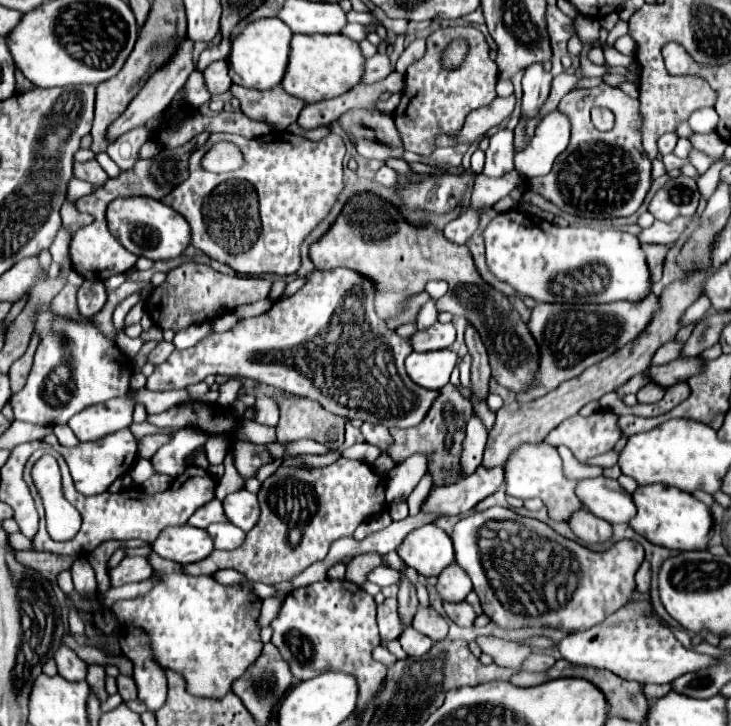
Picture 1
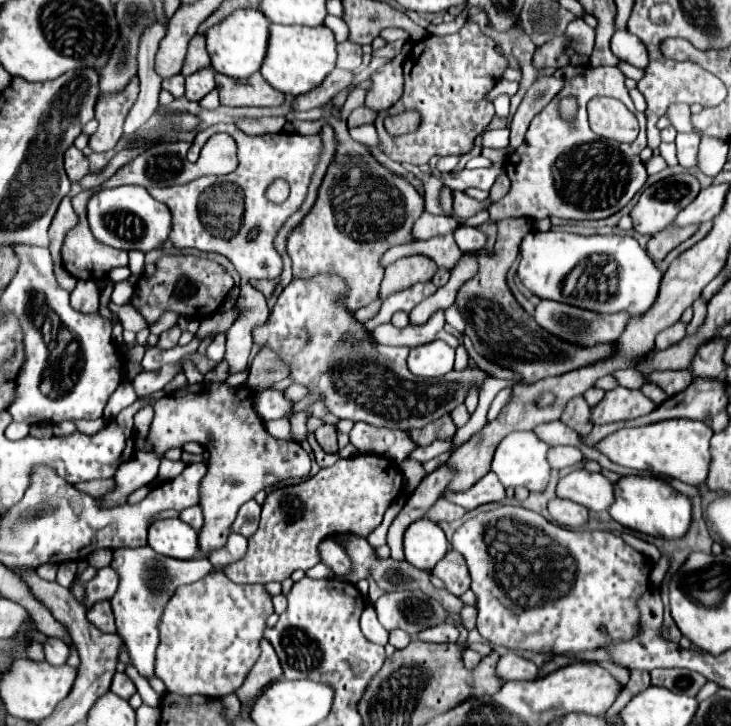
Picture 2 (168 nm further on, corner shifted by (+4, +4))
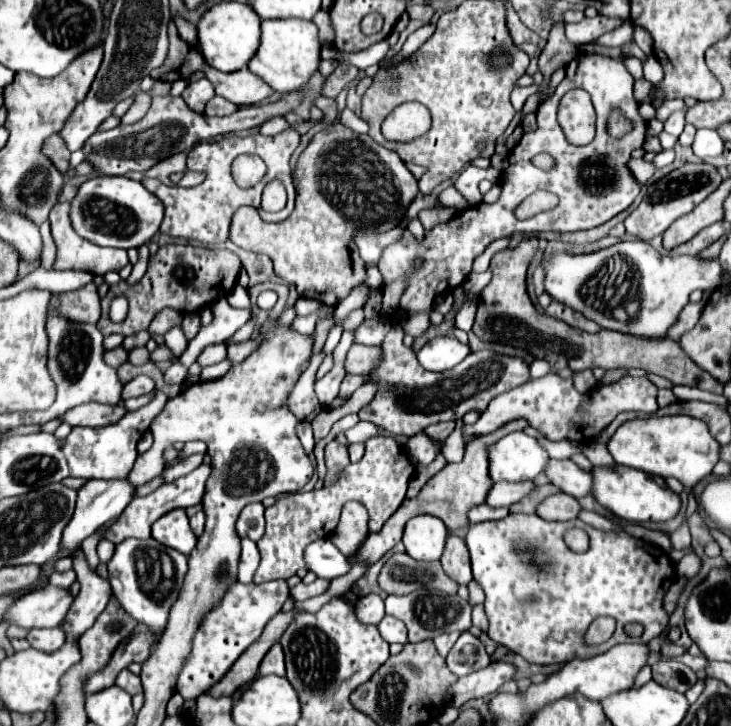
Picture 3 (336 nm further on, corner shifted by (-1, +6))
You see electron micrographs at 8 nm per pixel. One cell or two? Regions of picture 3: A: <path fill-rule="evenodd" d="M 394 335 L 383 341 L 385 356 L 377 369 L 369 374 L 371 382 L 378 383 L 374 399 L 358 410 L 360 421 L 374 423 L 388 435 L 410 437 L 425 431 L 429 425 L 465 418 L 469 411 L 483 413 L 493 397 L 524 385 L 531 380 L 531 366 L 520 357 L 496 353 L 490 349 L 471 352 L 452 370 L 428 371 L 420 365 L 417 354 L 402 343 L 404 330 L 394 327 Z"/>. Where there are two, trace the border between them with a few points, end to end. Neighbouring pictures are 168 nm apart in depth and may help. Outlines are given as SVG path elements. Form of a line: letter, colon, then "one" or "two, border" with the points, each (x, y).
A: one

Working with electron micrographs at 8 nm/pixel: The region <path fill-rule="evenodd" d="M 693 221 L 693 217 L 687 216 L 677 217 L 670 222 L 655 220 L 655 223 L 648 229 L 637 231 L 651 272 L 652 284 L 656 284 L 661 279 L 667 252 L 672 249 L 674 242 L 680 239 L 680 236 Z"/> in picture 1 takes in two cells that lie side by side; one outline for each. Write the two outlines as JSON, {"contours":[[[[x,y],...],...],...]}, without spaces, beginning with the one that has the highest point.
{"contours":[[[[681,216],[670,222],[655,220],[655,223],[648,229],[644,228],[637,231],[639,242],[642,244],[668,244],[677,242],[680,236],[684,234],[690,223],[693,223],[693,217]]],[[[674,242],[668,244],[642,244],[646,262],[651,272],[652,284],[656,284],[661,279],[665,257],[673,246]]]]}

